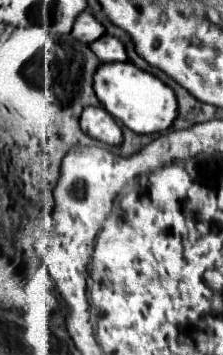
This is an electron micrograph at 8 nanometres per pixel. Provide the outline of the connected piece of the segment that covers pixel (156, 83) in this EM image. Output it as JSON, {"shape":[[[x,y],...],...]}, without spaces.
{"shape":[[[130,61],[126,63],[102,63],[94,73],[94,91],[104,109],[116,117],[122,125],[136,133],[160,133],[166,131],[176,117],[174,91],[158,77],[138,69]]]}

